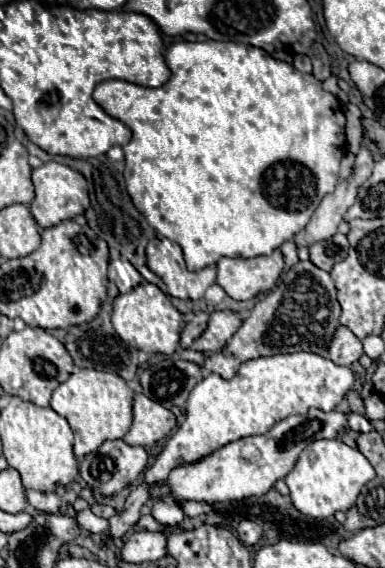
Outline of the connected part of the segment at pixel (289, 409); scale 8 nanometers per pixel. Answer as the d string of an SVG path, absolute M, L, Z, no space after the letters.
M293 353L293 355L273 355L251 359L241 365L233 379L223 379L217 373L209 373L189 395L185 421L165 443L163 453L157 457L155 465L145 473L145 481L139 483L127 497L125 509L119 517L109 519L109 537L121 539L131 525L139 519L139 509L149 499L149 489L153 483L167 479L171 467L179 463L193 463L219 447L249 437L263 435L275 423L289 415L305 415L311 407L321 411L333 411L353 387L353 371L349 367L335 365L333 361L315 353Z

